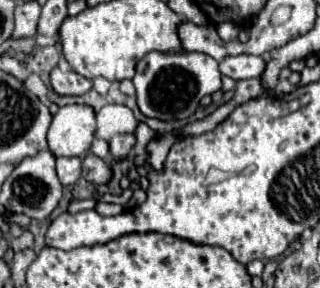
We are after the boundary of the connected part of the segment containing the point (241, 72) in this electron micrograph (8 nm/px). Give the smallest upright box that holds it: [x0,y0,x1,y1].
[220,54,264,80]

